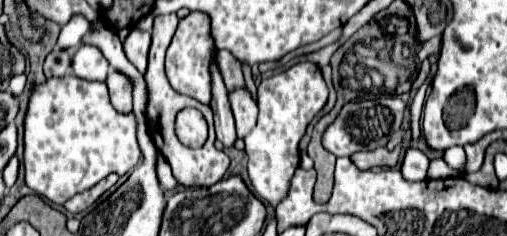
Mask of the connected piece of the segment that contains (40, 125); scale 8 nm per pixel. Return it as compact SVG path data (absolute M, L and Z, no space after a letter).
M67 74L63 78L47 80L31 94L27 116L25 116L25 182L31 190L43 198L63 204L81 190L95 186L107 174L117 172L119 176L133 170L139 162L137 144L137 120L135 114L121 114L111 106L105 82L87 82L79 76Z

